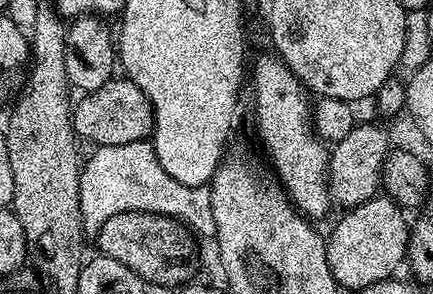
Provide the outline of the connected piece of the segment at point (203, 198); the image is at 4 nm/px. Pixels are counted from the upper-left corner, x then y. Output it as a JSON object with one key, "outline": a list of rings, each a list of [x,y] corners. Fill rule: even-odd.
{"outline":[[[130,141],[130,145],[96,147],[93,155],[83,160],[80,168],[80,208],[85,232],[102,229],[110,217],[118,213],[145,211],[167,215],[191,229],[197,236],[215,236],[214,213],[210,210],[210,186],[191,187],[174,181],[162,165],[158,165],[156,150],[148,141]]]}

